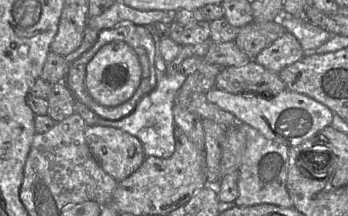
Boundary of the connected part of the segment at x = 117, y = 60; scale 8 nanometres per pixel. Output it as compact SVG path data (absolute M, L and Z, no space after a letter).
M123 41L102 46L86 67L85 84L90 96L99 104L115 107L129 100L140 85L142 68L134 49Z

